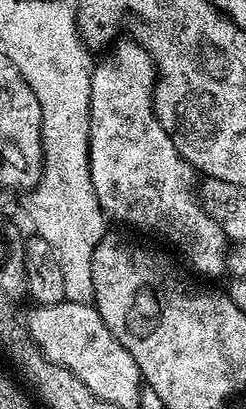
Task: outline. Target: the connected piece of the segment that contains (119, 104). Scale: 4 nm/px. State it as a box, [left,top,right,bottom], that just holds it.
[89,39,229,277]

